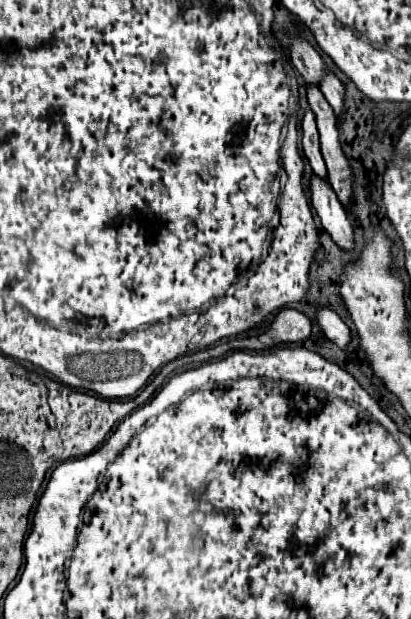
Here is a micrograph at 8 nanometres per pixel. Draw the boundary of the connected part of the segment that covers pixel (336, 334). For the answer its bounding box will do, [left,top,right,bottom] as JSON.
[318,306,352,348]

